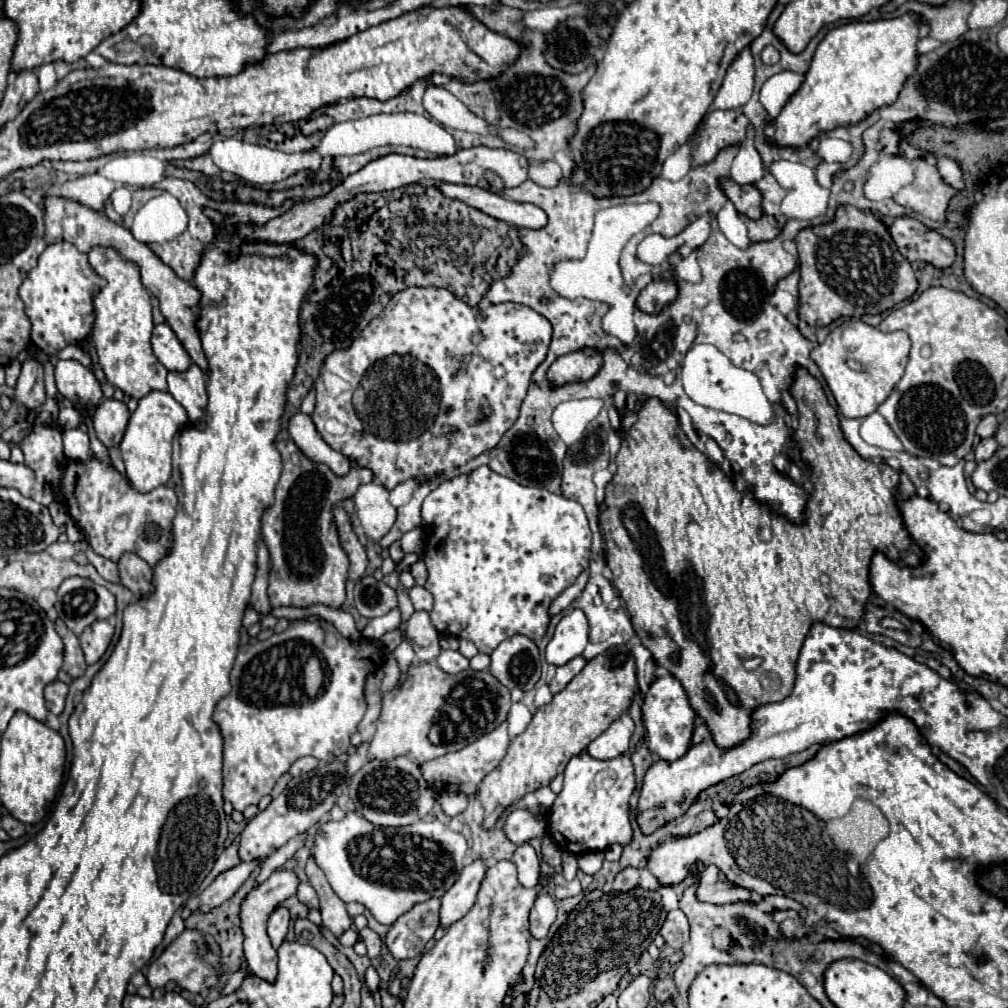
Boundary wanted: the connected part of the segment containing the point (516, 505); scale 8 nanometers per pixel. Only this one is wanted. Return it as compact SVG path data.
M482 466L470 474L458 476L454 480L448 480L444 484L440 484L436 490L432 490L424 504L422 504L422 518L424 524L430 526L428 528L428 542L424 546L424 554L422 560L428 568L428 582L426 582L426 590L432 592L434 596L434 610L430 612L432 624L436 626L436 630L444 636L456 636L456 638L468 638L476 644L476 648L482 654L490 654L502 640L522 634L530 640L542 640L546 636L548 624L550 624L550 604L568 588L576 582L578 574L588 566L590 560L590 544L592 544L592 532L588 528L588 518L584 514L584 508L574 502L568 500L560 494L552 494L548 490L540 490L540 488L532 488L532 486L522 486L506 476L500 476L496 472L492 472L488 466Z

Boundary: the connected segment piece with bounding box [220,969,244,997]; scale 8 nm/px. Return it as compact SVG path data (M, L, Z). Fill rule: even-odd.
M238 969L236 972L234 972L230 979L228 980L226 986L221 991L220 997L229 995L233 993L242 983L244 978L244 971Z

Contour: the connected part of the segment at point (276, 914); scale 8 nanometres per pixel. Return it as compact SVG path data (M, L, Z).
M276 908L268 918L266 932L268 932L268 938L276 950L280 948L280 944L284 942L286 934L288 934L288 924L290 924L290 914L286 908Z

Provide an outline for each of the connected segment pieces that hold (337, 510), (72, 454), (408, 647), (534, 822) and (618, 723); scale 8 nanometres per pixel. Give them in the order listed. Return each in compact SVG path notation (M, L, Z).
M334 506L334 524L338 530L338 538L340 538L340 546L344 548L344 552L350 558L350 572L348 572L348 580L356 582L362 578L364 570L366 570L366 550L364 546L358 542L352 524L348 520L348 514L342 506Z
M80 428L66 430L64 432L64 456L76 462L86 462L92 458L92 452L88 448L88 434Z
M402 622L399 626L401 639L403 642L392 652L393 657L399 664L399 668L401 673L406 673L406 670L411 665L415 652L413 650L412 645L407 641L406 638L406 627L407 622Z
M514 810L506 820L504 832L514 844L530 842L532 838L544 838L546 836L546 818L534 816L528 810Z
M624 712L618 720L614 720L614 722L610 724L610 728L608 728L606 732L602 732L596 740L592 740L586 750L588 750L588 754L590 754L592 758L596 758L596 760L616 758L616 756L628 752L632 732L634 732L634 722L632 722L632 718Z

